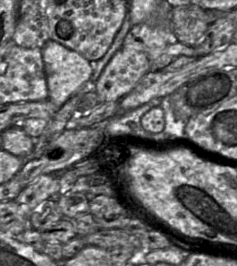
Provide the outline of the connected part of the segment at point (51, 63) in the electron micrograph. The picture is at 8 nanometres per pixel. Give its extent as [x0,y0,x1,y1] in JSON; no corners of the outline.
[42,40,93,107]

